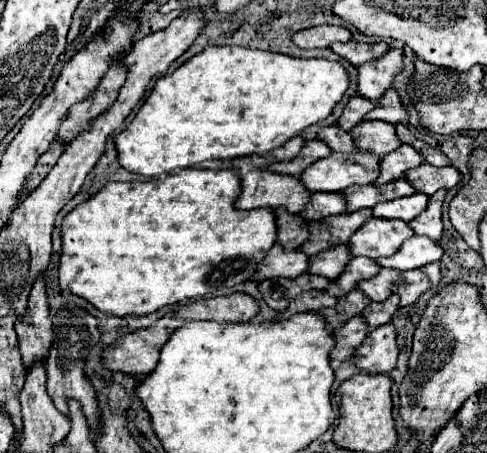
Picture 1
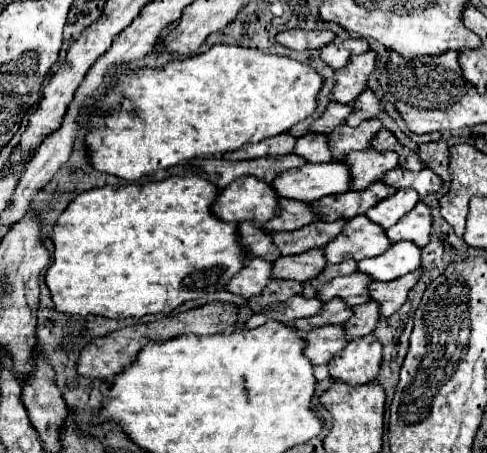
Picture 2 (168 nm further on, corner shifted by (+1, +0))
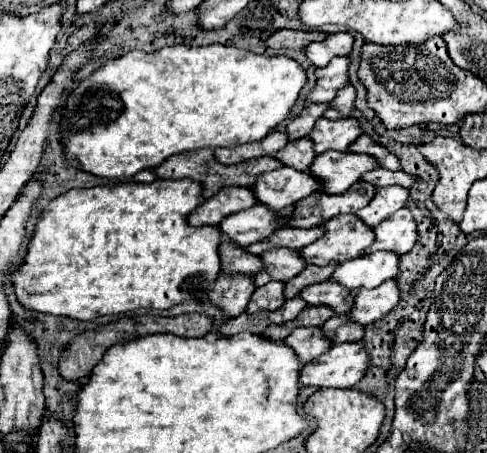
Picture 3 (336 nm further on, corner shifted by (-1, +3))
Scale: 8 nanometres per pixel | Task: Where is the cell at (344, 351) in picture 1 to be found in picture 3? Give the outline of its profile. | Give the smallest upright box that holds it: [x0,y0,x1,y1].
[286,328,332,364]

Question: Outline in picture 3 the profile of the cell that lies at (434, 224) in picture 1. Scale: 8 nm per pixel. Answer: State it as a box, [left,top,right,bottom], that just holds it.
[366,206,418,254]

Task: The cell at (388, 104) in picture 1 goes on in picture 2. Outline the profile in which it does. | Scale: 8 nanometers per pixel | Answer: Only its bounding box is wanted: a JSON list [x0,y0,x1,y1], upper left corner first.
[346,89,382,127]

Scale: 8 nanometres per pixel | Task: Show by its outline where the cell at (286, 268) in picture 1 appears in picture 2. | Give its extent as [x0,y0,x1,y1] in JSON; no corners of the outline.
[226,259,272,299]

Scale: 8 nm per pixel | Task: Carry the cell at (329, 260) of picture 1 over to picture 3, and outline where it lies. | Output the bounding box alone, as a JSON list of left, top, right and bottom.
[254,248,306,286]

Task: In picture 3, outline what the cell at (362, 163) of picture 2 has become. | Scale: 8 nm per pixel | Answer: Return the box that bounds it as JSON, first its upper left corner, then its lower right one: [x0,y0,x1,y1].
[308,150,378,194]

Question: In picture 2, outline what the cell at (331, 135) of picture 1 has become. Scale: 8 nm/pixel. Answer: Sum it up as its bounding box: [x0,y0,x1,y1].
[294,133,332,163]

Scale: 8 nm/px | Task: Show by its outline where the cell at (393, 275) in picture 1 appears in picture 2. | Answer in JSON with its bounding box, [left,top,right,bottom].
[316,271,370,307]

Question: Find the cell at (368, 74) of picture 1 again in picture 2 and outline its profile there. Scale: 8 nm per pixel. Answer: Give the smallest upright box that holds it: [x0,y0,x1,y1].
[330,51,376,103]

